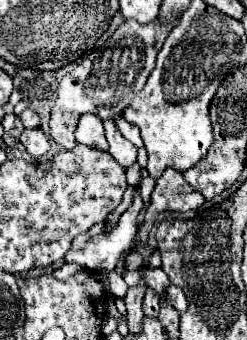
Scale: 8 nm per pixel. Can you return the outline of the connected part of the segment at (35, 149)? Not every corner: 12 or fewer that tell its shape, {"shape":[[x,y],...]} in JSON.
{"shape":[[23,130],[19,140],[33,158],[49,152],[43,130]]}

